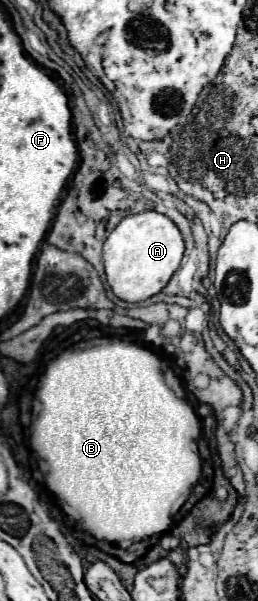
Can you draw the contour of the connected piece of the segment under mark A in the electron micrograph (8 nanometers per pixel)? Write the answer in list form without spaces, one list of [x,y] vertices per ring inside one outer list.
[[[156,210],[126,216],[104,242],[106,280],[124,302],[142,302],[158,294],[174,276],[184,254],[184,240],[178,226]]]

